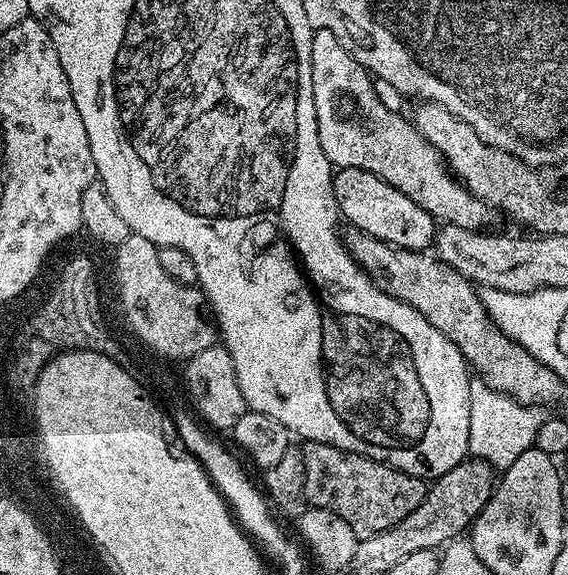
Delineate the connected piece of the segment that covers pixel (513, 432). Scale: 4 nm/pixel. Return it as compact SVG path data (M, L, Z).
M476 378L470 386L470 430L468 451L477 460L485 460L493 469L506 470L517 463L520 456L536 443L536 435L546 419L545 413L536 406L520 404L512 397L495 392L484 381Z

